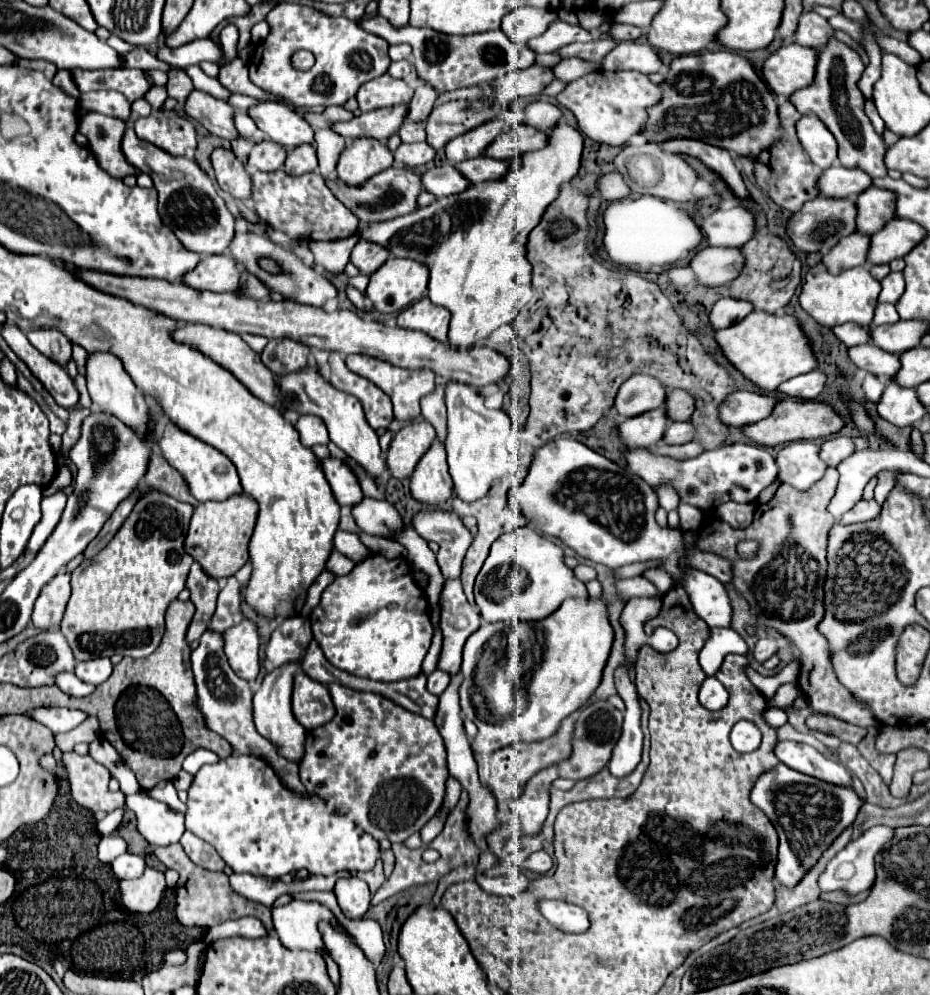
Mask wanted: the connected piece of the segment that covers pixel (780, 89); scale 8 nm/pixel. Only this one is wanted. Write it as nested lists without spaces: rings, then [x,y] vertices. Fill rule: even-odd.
[[[785,43],[769,55],[761,73],[775,95],[789,97],[793,91],[811,85],[815,75],[815,49]]]

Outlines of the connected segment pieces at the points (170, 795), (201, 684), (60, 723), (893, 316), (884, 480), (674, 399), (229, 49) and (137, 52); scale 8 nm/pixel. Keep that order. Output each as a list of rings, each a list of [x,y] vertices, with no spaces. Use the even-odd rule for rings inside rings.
[[[161,781],[161,783],[157,783],[157,785],[149,791],[149,795],[151,795],[153,799],[165,803],[171,807],[171,809],[177,809],[177,811],[183,814],[186,812],[186,804],[179,801],[177,791],[173,789],[173,783],[171,783],[171,781]]]
[[[205,631],[201,635],[199,647],[193,649],[193,653],[191,653],[191,671],[195,675],[195,687],[197,687],[195,707],[201,711],[207,729],[211,729],[217,735],[221,735],[223,739],[227,739],[233,745],[235,755],[261,757],[263,761],[267,761],[275,769],[279,779],[289,789],[295,789],[299,793],[307,793],[307,789],[299,781],[297,765],[293,765],[293,761],[285,761],[285,757],[277,755],[277,749],[273,749],[273,743],[265,741],[265,737],[261,737],[261,733],[257,733],[257,727],[253,725],[251,687],[245,679],[241,679],[241,677],[237,677],[237,673],[233,673],[227,657],[223,653],[223,637],[221,635],[215,635],[211,631]]]
[[[41,707],[41,709],[33,709],[25,715],[33,717],[35,721],[41,721],[55,735],[71,731],[87,719],[87,715],[83,711],[73,711],[73,709],[65,709],[65,707]]]
[[[879,303],[875,309],[875,317],[873,317],[873,325],[887,325],[887,323],[895,323],[899,321],[899,313],[893,305],[887,303]]]
[[[881,471],[881,473],[877,473],[877,477],[879,477],[879,483],[877,483],[877,489],[875,489],[875,501],[879,503],[879,505],[883,505],[883,501],[885,501],[885,497],[889,495],[889,491],[895,487],[895,477],[893,475],[897,475],[895,471]]]
[[[681,389],[669,391],[669,397],[665,399],[665,411],[669,413],[671,421],[689,421],[693,413],[693,397]]]
[[[227,25],[221,35],[221,51],[223,51],[223,57],[227,59],[237,59],[239,57],[239,49],[237,49],[237,41],[239,41],[239,33],[237,33],[237,27],[235,25]]]
[[[133,49],[129,53],[123,53],[121,57],[125,57],[125,69],[141,69],[141,71],[149,71],[149,69],[171,71],[173,69],[167,63],[159,61],[157,57],[149,55],[147,49]]]

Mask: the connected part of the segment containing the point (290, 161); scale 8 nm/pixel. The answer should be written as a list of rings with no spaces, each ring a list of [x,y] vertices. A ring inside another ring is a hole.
[[[299,145],[293,151],[289,151],[287,161],[285,161],[285,173],[301,175],[301,173],[311,173],[317,167],[317,157],[315,157],[315,147],[313,145]]]

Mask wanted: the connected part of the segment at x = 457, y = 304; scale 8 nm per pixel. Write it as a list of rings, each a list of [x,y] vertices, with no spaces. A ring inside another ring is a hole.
[[[557,123],[549,133],[549,145],[545,149],[521,155],[521,165],[511,165],[509,173],[497,181],[471,185],[465,193],[443,197],[429,207],[417,209],[409,215],[395,217],[391,221],[371,223],[363,229],[361,239],[373,241],[389,249],[395,257],[421,261],[429,269],[429,299],[451,311],[447,341],[453,349],[471,349],[479,341],[487,339],[493,329],[513,323],[517,313],[531,299],[531,265],[525,257],[527,235],[541,219],[547,205],[559,195],[559,187],[577,175],[583,135],[567,123]]]

